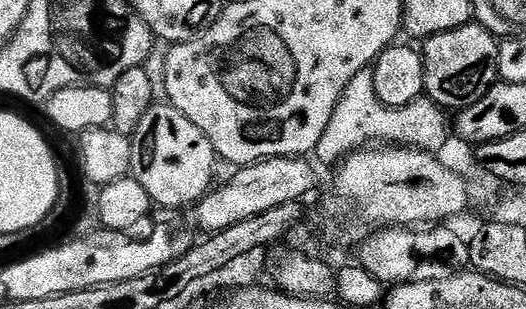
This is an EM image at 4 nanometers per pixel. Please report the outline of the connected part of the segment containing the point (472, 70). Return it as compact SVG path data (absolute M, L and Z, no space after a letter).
M474 22L427 37L421 48L426 99L432 100L444 110L462 110L471 108L473 102L481 102L492 86L500 83L497 66L499 45L500 41L492 32Z

